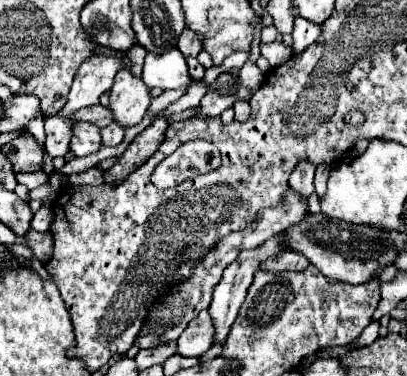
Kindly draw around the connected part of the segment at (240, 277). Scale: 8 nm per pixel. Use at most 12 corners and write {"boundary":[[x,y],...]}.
{"boundary":[[282,234],[244,250],[214,288],[210,314],[224,344],[254,272],[280,252]]}

